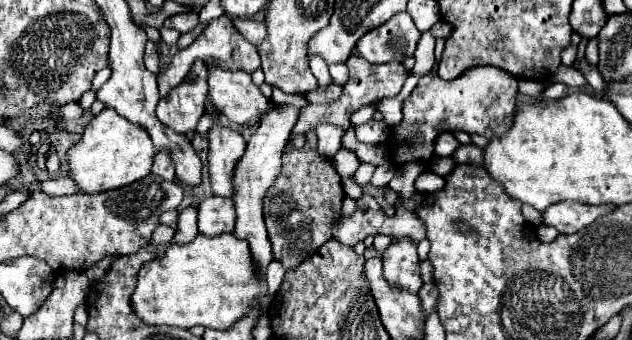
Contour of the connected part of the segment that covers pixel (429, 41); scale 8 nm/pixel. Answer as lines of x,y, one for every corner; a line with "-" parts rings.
430,31
422,33
414,58
416,58
416,66
410,70
410,76
424,76
432,70
435,64
435,45
436,39

